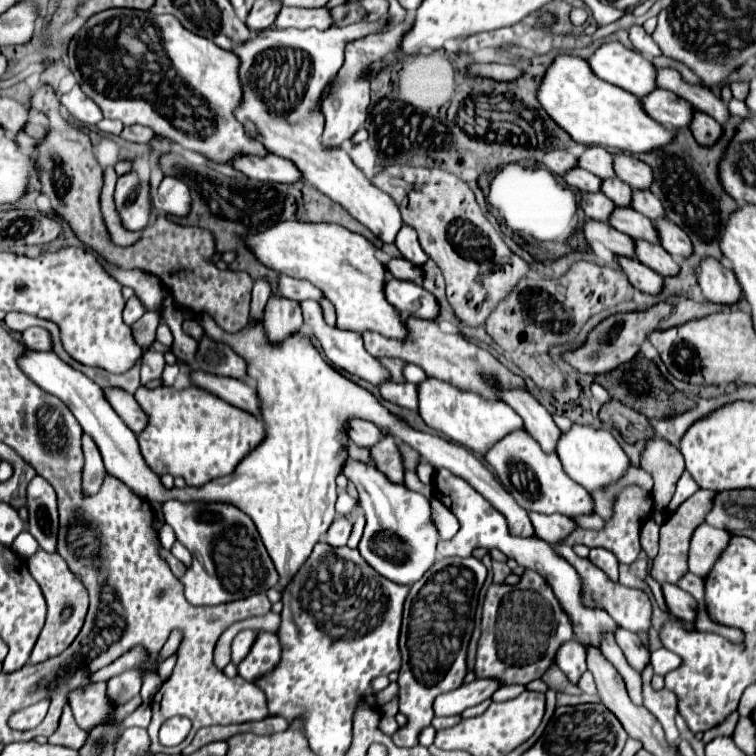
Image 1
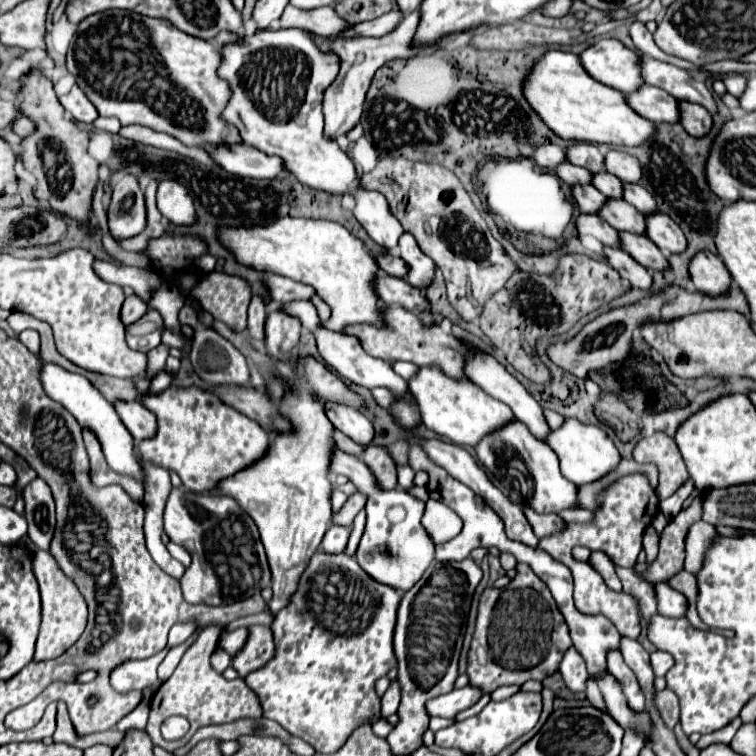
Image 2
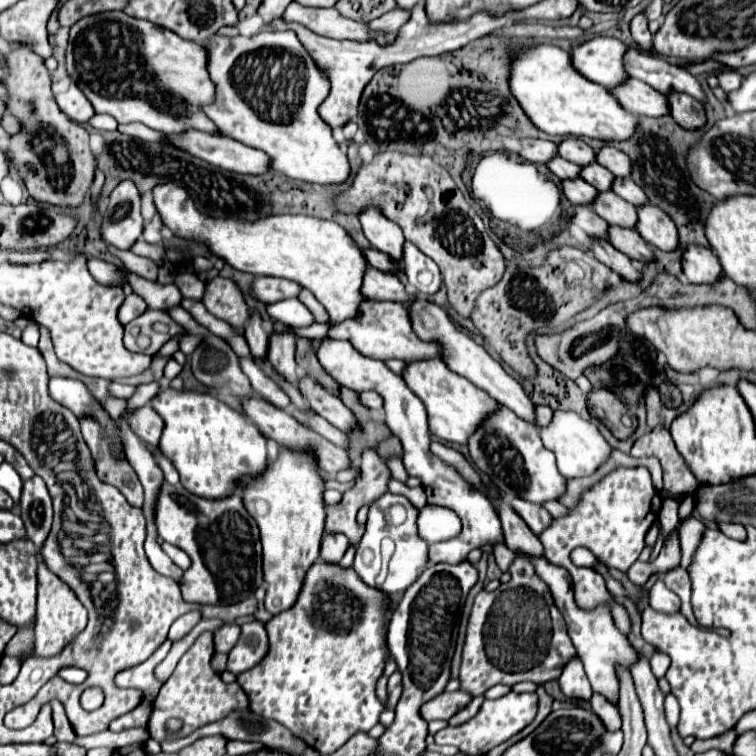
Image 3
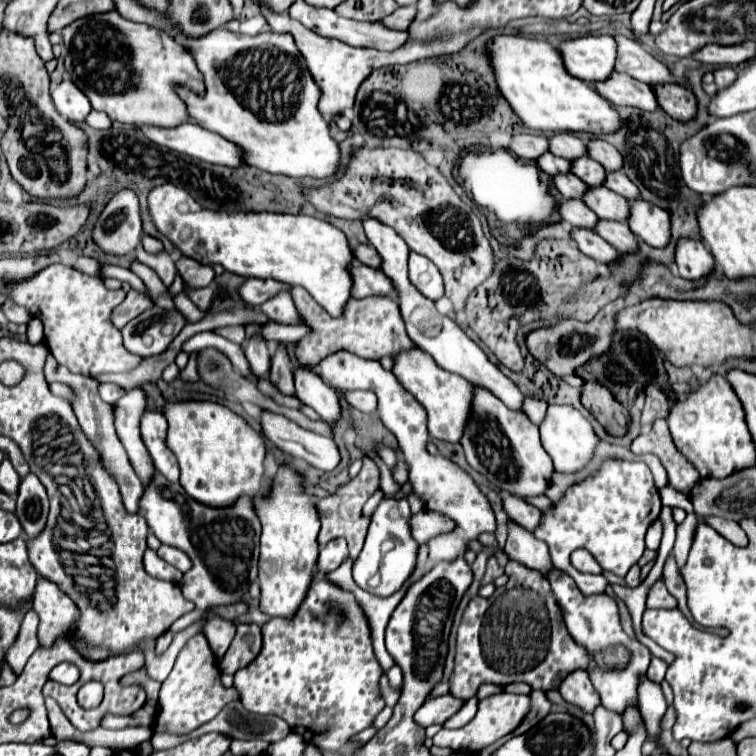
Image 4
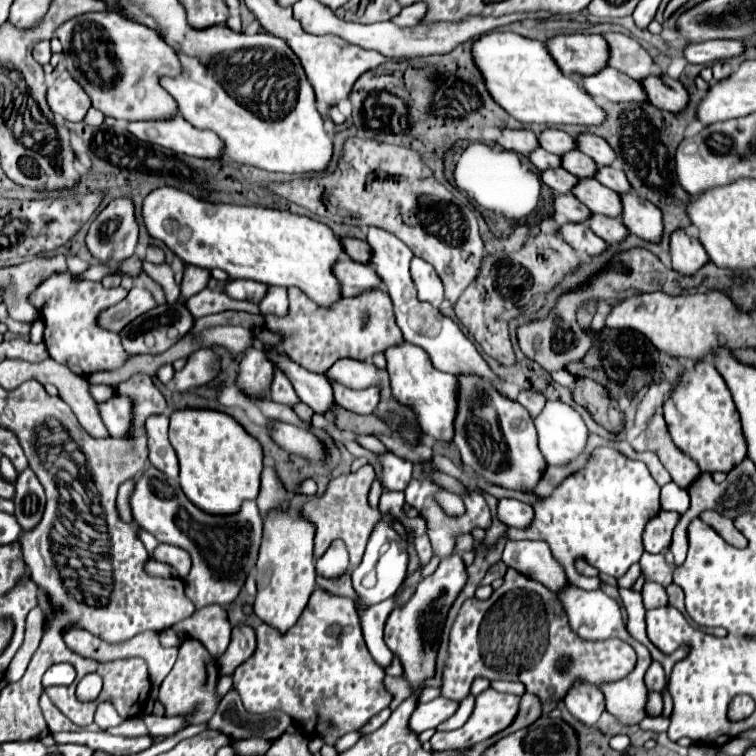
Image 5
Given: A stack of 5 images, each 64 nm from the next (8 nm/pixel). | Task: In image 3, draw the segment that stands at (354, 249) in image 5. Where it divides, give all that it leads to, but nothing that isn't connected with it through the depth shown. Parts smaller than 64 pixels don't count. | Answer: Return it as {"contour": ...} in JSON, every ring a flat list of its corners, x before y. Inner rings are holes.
{"contour":[[374,248,364,250,364,256,366,256,366,260,368,260,370,266,374,266,374,268,378,268,378,270,382,270,382,272,396,272,396,270,398,270,398,262,396,262,396,260,394,260,394,264,392,264,390,256,386,256,386,254,382,254,382,252,374,250]]}

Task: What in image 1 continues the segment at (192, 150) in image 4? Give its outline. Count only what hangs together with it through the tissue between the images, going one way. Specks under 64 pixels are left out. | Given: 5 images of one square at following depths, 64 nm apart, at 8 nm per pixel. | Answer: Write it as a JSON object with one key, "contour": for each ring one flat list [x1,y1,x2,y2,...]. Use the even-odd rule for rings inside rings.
{"contour":[[240,156,232,162,236,170,246,174,252,180,262,182,276,182,276,184,296,184,302,180,302,174,298,168,294,168,294,162,280,158,280,156]]}

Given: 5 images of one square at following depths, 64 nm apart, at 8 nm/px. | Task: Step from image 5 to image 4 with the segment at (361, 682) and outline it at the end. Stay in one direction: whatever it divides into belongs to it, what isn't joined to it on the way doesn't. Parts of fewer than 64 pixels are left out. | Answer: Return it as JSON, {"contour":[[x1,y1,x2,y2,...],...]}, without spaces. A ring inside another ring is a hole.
{"contour":[[316,572,310,592,298,612,290,620,268,620,262,626,262,636,264,644,258,660,234,674,234,686,240,692,242,704,248,712,278,716,286,720,292,726,292,732,298,732,308,744,328,752,338,752,352,736,372,726,374,718,384,708,384,700,378,690,382,666,378,664,372,648,370,622,350,590,340,588]]}

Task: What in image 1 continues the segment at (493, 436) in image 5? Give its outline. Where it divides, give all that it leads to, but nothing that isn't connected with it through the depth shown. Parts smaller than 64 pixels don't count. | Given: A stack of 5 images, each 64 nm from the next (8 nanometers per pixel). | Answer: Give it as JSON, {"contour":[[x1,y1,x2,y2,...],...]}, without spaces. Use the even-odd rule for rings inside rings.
{"contour":[[518,430,508,434,504,440,496,442,488,454,484,456,488,464,494,466,498,480,502,486,516,498,516,502,528,512,540,514,564,514,564,516,590,516,594,514,594,498,586,488,574,484,570,476,566,476,556,454,546,454,540,450,538,442,526,430]]}

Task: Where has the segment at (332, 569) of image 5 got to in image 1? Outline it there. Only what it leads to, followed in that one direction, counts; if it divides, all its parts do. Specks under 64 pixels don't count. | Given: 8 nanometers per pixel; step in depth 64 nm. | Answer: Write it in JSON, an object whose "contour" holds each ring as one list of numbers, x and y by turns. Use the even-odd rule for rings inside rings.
{"contour":[[340,516,332,522,328,534,326,534,326,542,330,546,344,546,348,542,348,536,352,532,352,520,348,516]]}

